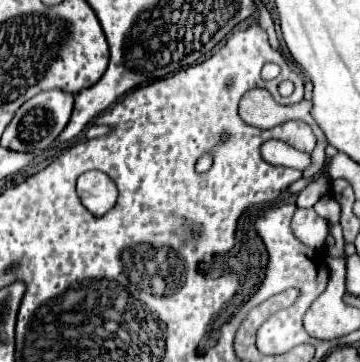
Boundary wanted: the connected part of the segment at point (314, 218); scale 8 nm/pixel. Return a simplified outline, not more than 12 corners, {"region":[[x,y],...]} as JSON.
{"region":[[297,209],[291,229],[311,249],[321,251],[329,223],[313,209]]}

